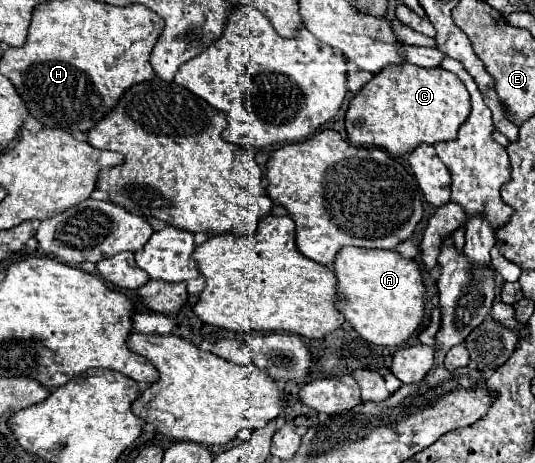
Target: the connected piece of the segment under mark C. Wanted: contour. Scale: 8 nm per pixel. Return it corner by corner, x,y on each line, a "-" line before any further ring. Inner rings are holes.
407,63
383,69
353,97
345,115
345,129
353,145
381,147
399,157
421,143
435,145
455,139
469,113
469,93
457,75
441,67
423,69

